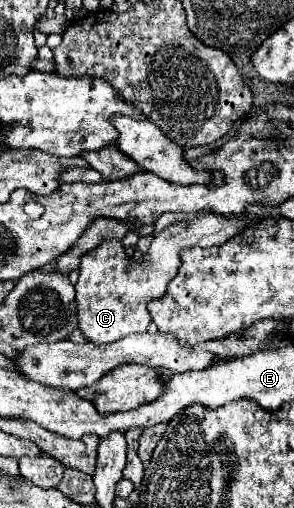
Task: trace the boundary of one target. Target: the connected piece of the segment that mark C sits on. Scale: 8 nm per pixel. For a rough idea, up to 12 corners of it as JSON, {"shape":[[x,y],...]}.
{"shape":[[120,240],[82,256],[78,330],[146,332],[176,266],[132,268]]}

